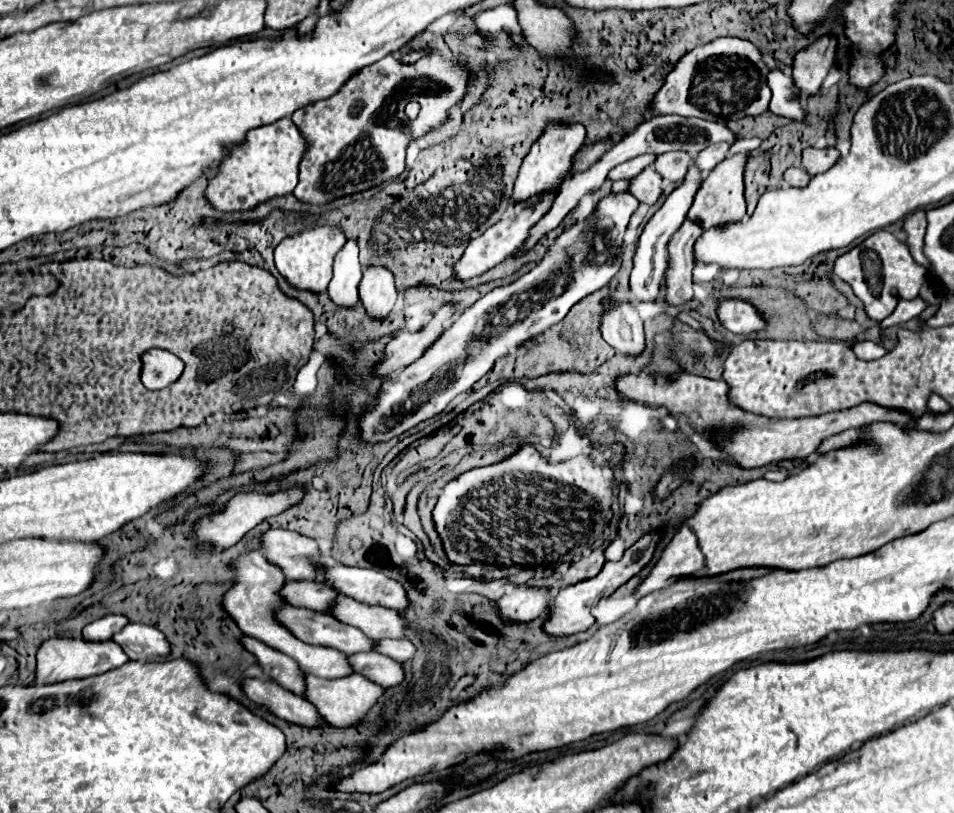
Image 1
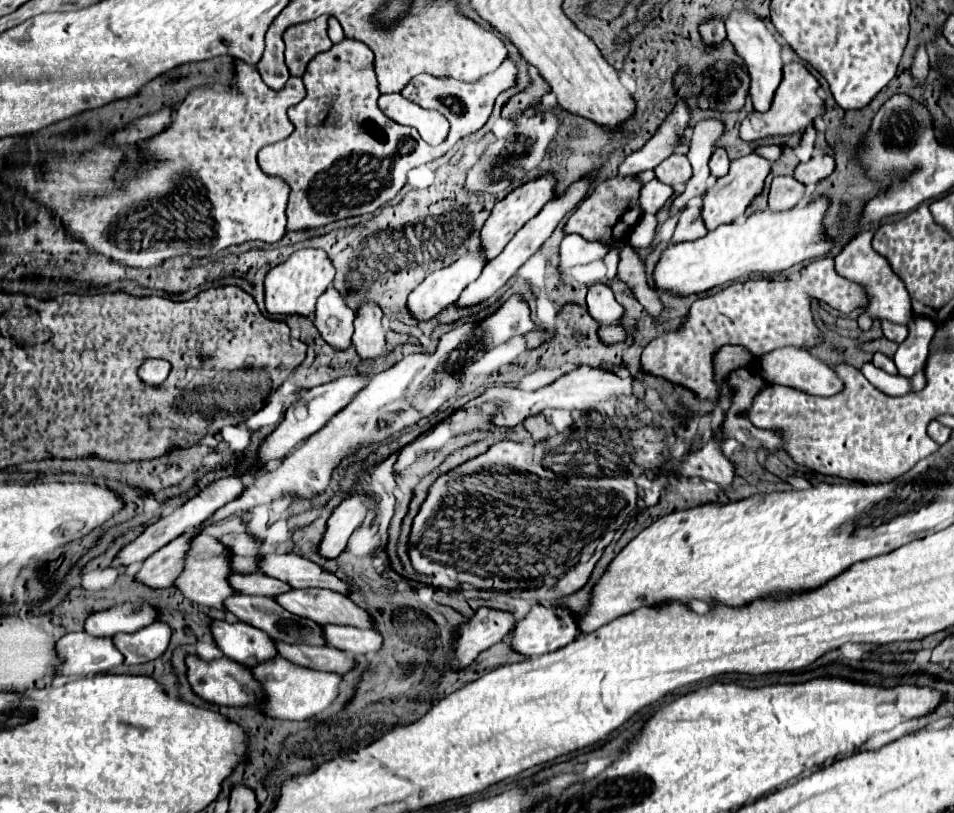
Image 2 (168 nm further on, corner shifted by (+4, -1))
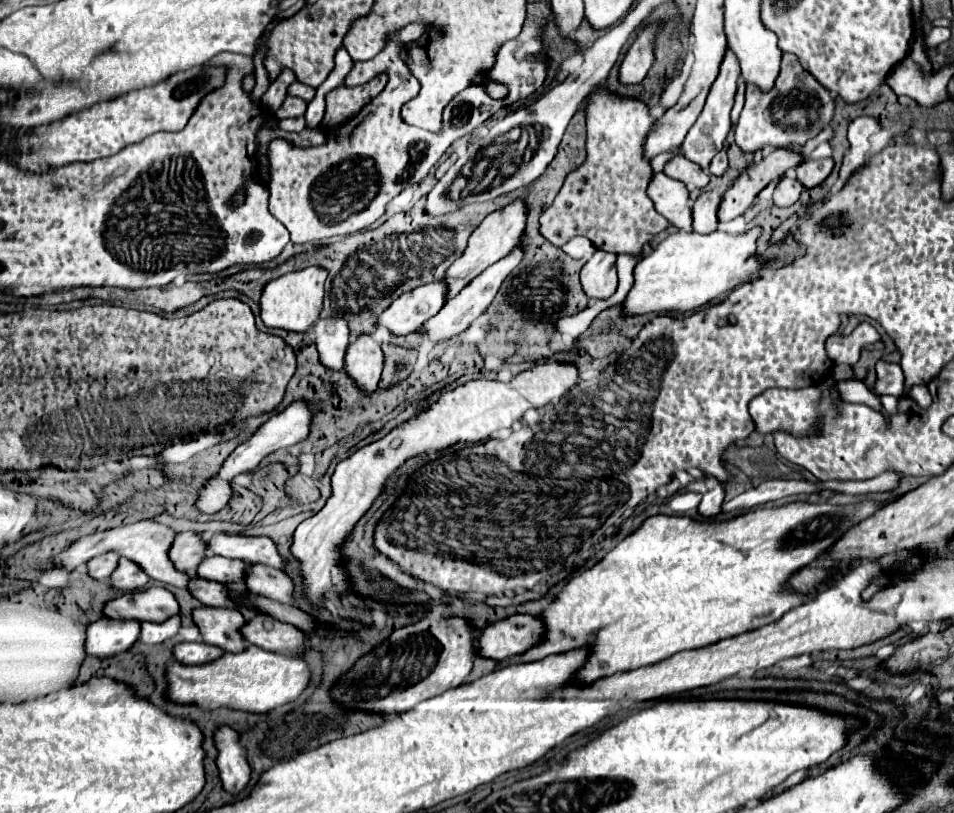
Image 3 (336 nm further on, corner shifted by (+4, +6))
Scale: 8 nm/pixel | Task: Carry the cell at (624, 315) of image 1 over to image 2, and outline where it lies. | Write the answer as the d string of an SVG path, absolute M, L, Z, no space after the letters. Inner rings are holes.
M600 282L592 284L588 288L586 302L588 302L590 316L600 324L600 338L606 344L614 344L626 338L624 328L618 324L618 320L624 314L624 308L616 302L610 286Z

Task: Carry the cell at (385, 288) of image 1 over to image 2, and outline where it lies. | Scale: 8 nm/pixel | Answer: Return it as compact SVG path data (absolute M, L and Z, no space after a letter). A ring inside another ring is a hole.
M376 304L360 306L360 312L354 320L354 336L352 336L352 344L360 360L374 360L382 356L386 350L380 320L382 320L382 310Z

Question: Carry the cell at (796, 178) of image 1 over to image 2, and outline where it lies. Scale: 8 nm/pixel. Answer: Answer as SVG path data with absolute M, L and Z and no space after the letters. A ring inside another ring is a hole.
M778 176L772 180L768 204L770 210L790 210L804 198L804 184L792 176Z

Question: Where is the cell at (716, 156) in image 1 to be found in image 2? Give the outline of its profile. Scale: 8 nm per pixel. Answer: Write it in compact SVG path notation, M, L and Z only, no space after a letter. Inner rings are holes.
M716 148L712 158L710 158L710 172L714 178L722 178L724 174L728 174L728 166L730 166L730 160L728 160L728 154L724 148Z

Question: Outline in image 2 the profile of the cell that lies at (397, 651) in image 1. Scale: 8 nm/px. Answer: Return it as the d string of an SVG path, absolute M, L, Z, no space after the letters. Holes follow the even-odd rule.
M324 624L324 640L328 646L340 648L348 654L370 654L378 652L382 646L382 638L368 628L352 628L352 626L336 626Z

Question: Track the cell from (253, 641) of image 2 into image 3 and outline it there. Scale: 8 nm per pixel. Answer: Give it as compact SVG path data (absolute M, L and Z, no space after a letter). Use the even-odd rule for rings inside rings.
M200 607L194 609L192 615L204 637L204 643L220 647L228 653L242 653L246 649L246 639L240 631L246 625L246 619L236 607Z

